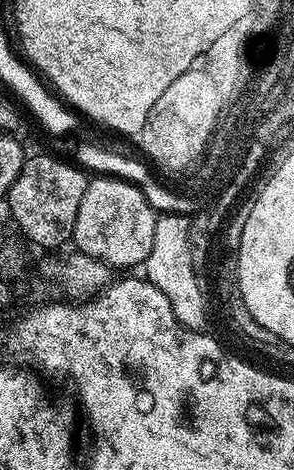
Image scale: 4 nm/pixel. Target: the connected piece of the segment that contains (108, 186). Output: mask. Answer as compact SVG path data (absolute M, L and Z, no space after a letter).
M94 177L84 189L80 213L76 213L73 246L81 254L107 263L111 269L145 264L152 253L156 233L156 211L150 208L141 187L117 177Z

